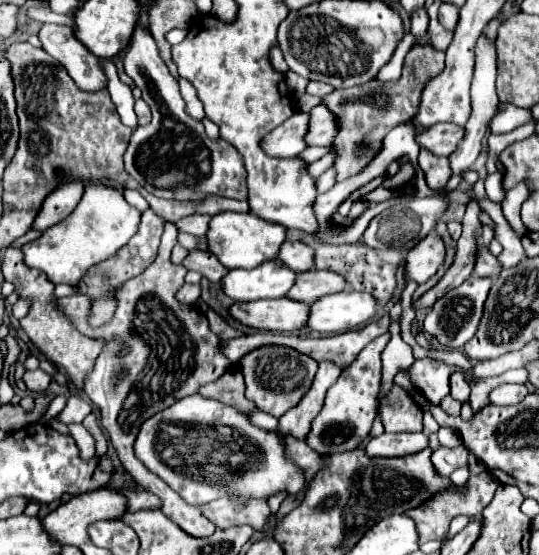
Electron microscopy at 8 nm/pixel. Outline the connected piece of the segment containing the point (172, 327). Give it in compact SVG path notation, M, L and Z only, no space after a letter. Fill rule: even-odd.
M166 223L156 261L142 275L126 281L124 287L118 289L118 309L108 325L98 329L88 327L84 315L86 297L82 295L56 299L56 305L62 309L62 313L66 313L66 317L72 319L70 323L82 335L104 341L104 349L98 355L94 369L90 375L86 375L84 393L94 405L100 407L100 421L108 431L124 469L136 479L140 487L162 499L162 513L166 517L176 521L186 533L194 537L206 537L214 533L216 525L204 517L200 509L182 501L178 493L174 493L160 477L150 473L134 455L134 441L140 425L146 419L162 409L168 409L174 401L198 393L202 385L216 381L232 365L232 361L226 359L220 349L222 341L210 331L206 315L196 305L184 305L176 299L178 289L184 285L184 275L188 273L188 269L170 261L172 247L176 245L176 233L176 225ZM122 345L126 345L126 353L122 353Z

